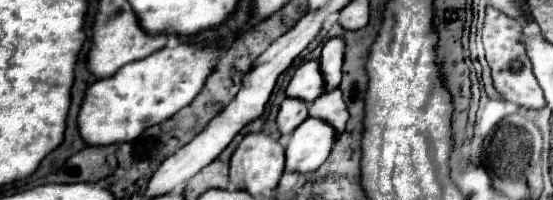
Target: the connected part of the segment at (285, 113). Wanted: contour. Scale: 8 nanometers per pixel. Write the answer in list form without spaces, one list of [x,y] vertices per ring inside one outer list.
[[[285,98],[283,104],[281,104],[281,110],[279,110],[279,116],[277,116],[281,134],[293,132],[307,116],[309,116],[309,112],[307,112],[307,106],[305,106],[303,100],[299,100],[299,98]]]

